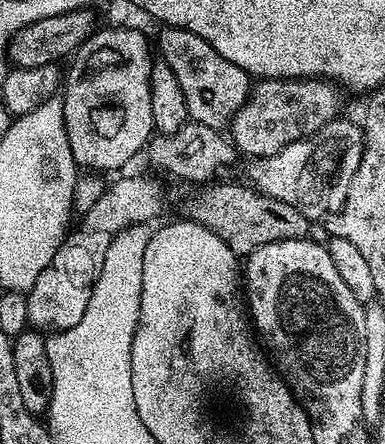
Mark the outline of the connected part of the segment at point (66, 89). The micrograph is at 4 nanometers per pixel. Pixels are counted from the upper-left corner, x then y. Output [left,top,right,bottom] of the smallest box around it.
[61,27,155,171]

